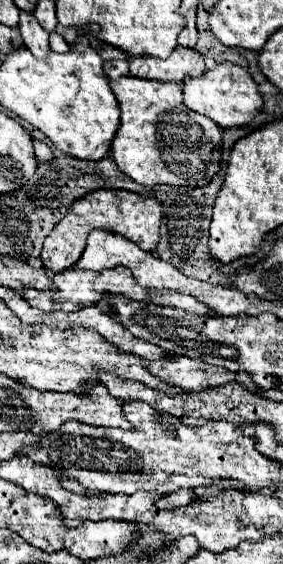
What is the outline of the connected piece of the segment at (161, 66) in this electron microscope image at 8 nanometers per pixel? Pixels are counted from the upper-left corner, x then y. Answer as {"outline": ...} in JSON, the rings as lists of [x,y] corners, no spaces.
{"outline":[[[177,45],[171,57],[159,59],[159,57],[137,57],[129,59],[129,71],[135,77],[143,79],[157,79],[157,81],[183,81],[185,75],[197,77],[207,71],[205,63],[201,61],[201,55],[195,49]]]}

